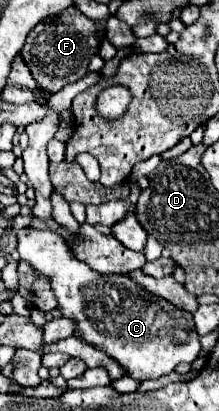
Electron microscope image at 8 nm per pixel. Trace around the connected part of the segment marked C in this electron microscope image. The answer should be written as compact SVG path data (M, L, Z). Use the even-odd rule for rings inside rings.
M20 229L18 231L18 253L24 261L28 261L34 271L48 275L52 283L52 291L58 299L58 309L64 317L70 317L76 325L74 337L80 337L82 341L88 341L90 345L96 345L100 351L108 353L112 359L116 359L130 377L138 381L146 379L158 379L170 371L176 369L178 363L192 363L200 351L200 337L194 329L192 313L182 311L178 307L172 307L162 297L156 297L154 293L148 293L146 289L140 289L128 275L100 275L92 271L86 263L80 263L70 253L66 241L54 233L54 231L34 231L34 229Z

